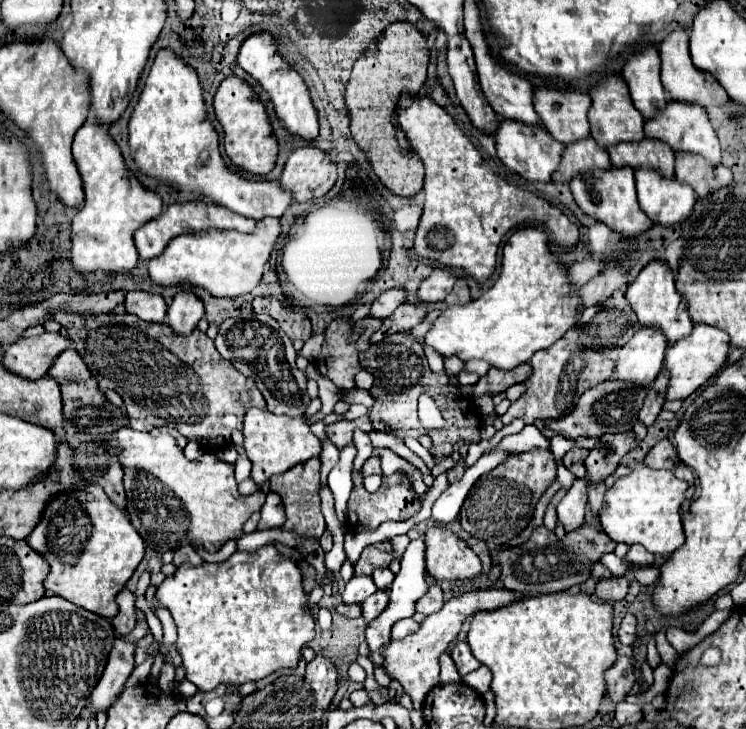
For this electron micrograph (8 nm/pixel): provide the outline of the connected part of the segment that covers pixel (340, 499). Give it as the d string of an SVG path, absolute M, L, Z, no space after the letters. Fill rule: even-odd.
M346 444L342 450L340 450L340 460L338 464L330 470L328 474L328 486L334 494L334 500L336 500L336 516L340 520L340 524L346 524L346 530L348 530L348 522L346 522L346 502L348 502L348 496L352 492L352 462L356 458L356 446L354 444Z

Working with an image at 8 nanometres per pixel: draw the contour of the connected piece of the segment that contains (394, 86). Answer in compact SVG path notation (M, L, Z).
M410 22L390 24L366 52L356 60L346 86L346 106L350 110L350 130L356 144L366 152L382 184L398 196L414 196L422 190L424 164L416 156L396 122L396 104L402 92L418 92L426 80L430 52L426 36Z

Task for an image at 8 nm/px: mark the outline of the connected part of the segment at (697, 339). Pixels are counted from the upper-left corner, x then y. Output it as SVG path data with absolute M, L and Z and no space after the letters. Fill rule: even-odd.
M696 324L690 336L686 336L684 340L676 340L676 344L670 344L666 348L666 368L672 374L666 398L686 400L694 390L698 390L704 382L708 382L714 374L720 372L720 368L728 360L728 352L730 352L730 336L724 330Z

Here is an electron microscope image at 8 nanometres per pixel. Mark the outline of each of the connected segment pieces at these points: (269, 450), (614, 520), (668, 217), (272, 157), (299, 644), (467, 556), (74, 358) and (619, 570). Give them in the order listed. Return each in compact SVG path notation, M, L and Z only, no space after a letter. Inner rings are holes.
M250 408L244 418L244 448L246 456L252 462L250 478L256 484L266 482L270 476L282 474L292 466L306 462L322 452L322 442L310 432L304 418L290 418L290 416L276 416L268 410Z
M646 466L642 470L634 470L632 474L616 480L616 484L606 492L604 506L598 512L602 530L614 542L624 542L628 546L642 544L648 552L666 558L684 544L680 506L686 490L688 482L678 480L670 470L652 470Z
M636 172L640 208L648 218L662 226L672 226L688 218L696 202L694 188L674 180L660 180L656 172Z
M238 76L226 78L214 96L214 112L216 112L216 118L220 120L220 124L224 126L224 134L226 134L224 148L226 148L226 154L230 156L230 160L236 166L240 166L242 170L246 170L248 174L266 176L276 166L278 140L272 132L268 110L258 100L254 88Z
M266 544L256 552L234 552L220 564L202 562L192 566L186 562L174 576L158 586L156 598L170 610L176 622L176 646L182 654L186 680L194 682L204 692L218 684L240 686L248 680L262 680L280 668L296 668L302 648L314 638L314 618L302 588L302 570L272 544Z
M446 526L424 532L426 570L436 580L474 580L482 572L480 558Z
M72 348L64 350L64 352L56 358L56 362L54 362L54 366L50 368L48 374L50 374L52 378L56 378L56 380L66 378L66 380L70 380L70 382L88 380L88 378L92 376L90 370L88 370L88 366L86 366L84 360L80 358L80 354L78 354L76 350L72 350Z
M606 554L606 556L602 556L600 562L612 572L612 576L624 576L626 574L624 572L624 568L628 568L626 562L622 558L618 558L616 554Z

